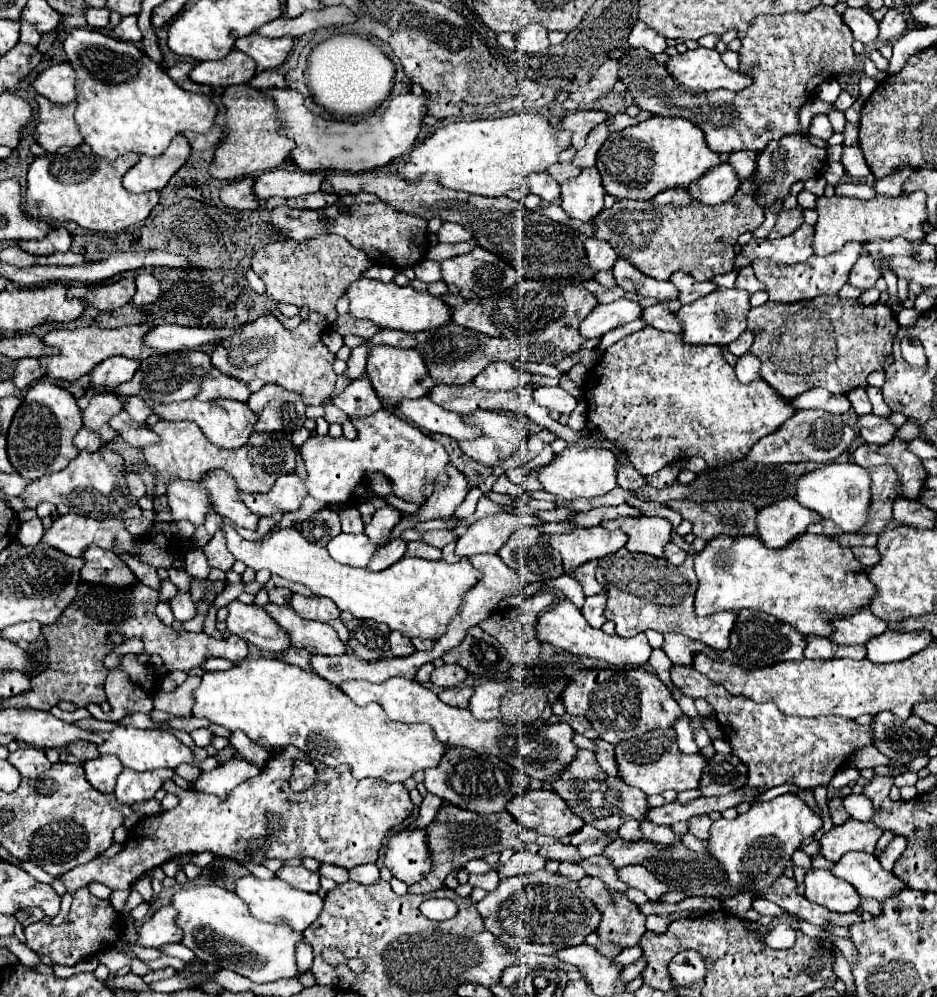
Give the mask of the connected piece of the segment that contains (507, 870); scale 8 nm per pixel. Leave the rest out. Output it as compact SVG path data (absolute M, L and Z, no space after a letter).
M520 851L520 853L514 853L512 859L500 867L498 875L500 875L500 879L508 879L514 875L522 875L522 873L534 873L534 871L540 871L544 867L544 863L546 863L544 857Z

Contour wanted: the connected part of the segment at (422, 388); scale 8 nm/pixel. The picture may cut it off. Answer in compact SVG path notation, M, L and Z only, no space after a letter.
M374 345L370 349L366 373L372 381L372 387L378 393L378 397L384 399L382 401L384 405L396 405L404 397L408 397L408 399L424 397L430 391L430 387L434 385L428 371L426 371L424 359L416 349L398 349L398 347L388 347L388 345Z

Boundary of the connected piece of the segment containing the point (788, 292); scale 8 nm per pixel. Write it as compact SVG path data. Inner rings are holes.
M846 243L838 253L832 253L826 257L812 255L810 261L806 261L806 263L782 265L782 263L774 263L774 261L754 261L752 267L754 267L758 281L762 281L766 285L766 293L768 293L770 301L798 303L798 301L816 299L820 295L836 295L838 289L842 289L842 285L846 283L848 273L860 255L862 255L862 245Z

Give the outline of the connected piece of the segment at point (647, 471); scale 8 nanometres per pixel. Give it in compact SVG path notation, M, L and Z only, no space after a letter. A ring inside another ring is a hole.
M644 327L620 339L602 355L584 385L584 399L588 403L586 429L598 431L628 453L634 469L642 475L652 475L682 457L700 455L708 467L720 467L726 461L742 459L758 439L774 433L778 425L794 415L790 403L776 395L766 381L754 381L750 385L740 383L734 369L724 359L722 347L684 345L680 335L664 333L654 327Z

